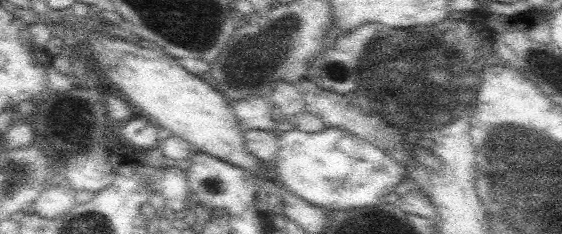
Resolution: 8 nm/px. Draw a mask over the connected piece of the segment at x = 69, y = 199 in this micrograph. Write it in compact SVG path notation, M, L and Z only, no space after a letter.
M66 184L66 188L47 188L34 202L34 212L42 218L58 218L76 205L76 191Z

